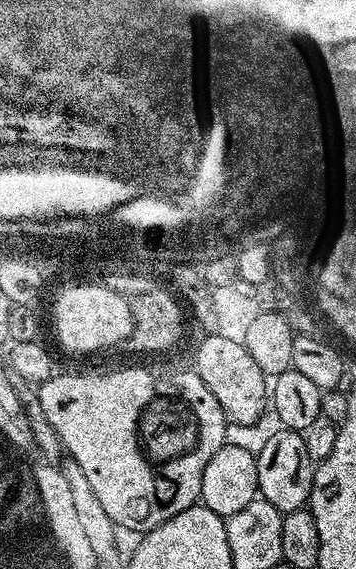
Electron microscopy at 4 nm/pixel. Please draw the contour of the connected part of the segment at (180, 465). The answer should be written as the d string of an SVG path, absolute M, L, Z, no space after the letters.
M125 369L122 373L109 373L106 377L61 377L61 375L55 375L50 381L43 382L36 390L36 394L38 402L42 404L47 422L51 423L51 427L57 432L64 452L72 460L77 461L83 475L87 477L87 483L93 488L96 499L99 499L99 503L103 505L103 510L115 526L121 529L122 527L130 529L131 532L137 533L136 535L144 535L149 530L167 523L167 519L198 504L203 483L203 471L207 467L207 463L211 463L211 459L227 441L227 437L225 437L227 422L219 407L219 399L215 399L215 395L211 395L211 391L207 391L207 383L203 383L203 379L193 371L189 371L186 377L181 377L178 381L168 381L165 377L152 377L145 369Z

